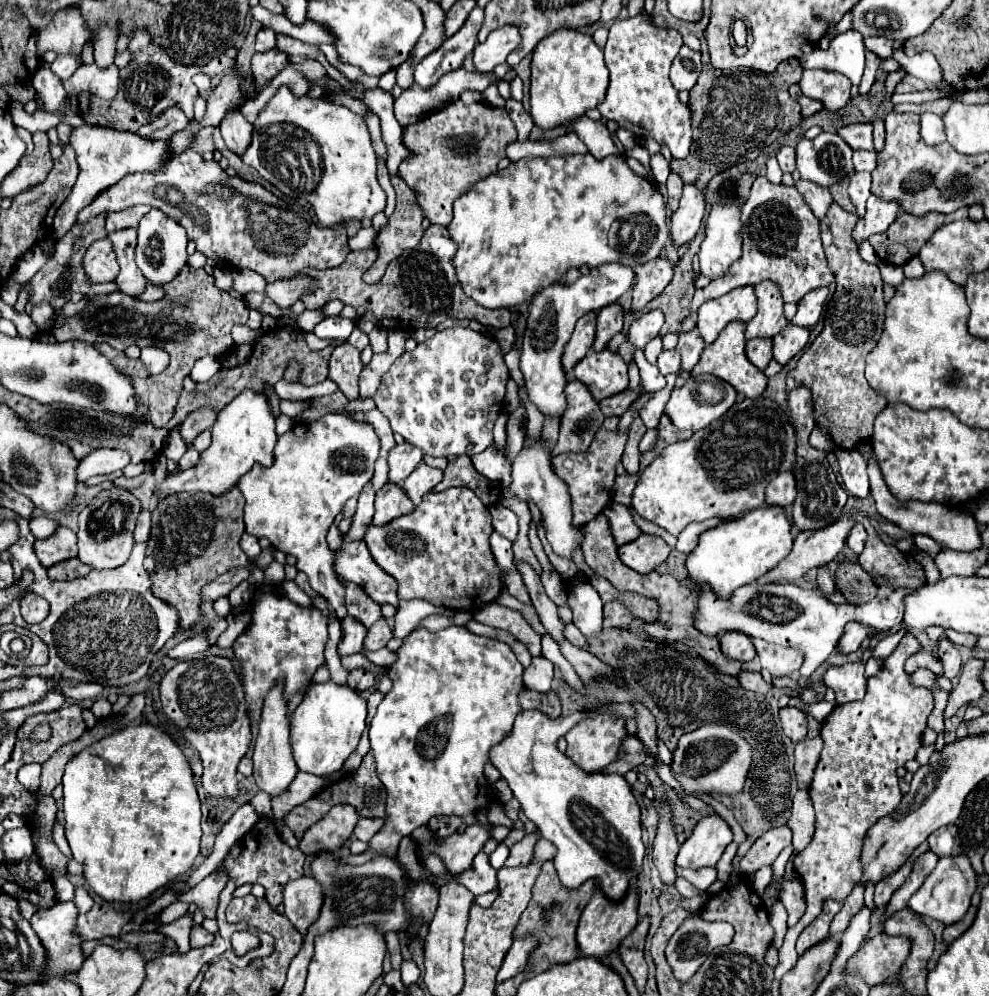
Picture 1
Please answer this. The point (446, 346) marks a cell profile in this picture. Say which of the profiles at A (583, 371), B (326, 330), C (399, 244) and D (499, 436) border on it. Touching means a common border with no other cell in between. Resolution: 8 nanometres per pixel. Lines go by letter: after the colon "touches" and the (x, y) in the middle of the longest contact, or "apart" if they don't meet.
A: apart
B: apart
C: apart
D: touches (493, 425)

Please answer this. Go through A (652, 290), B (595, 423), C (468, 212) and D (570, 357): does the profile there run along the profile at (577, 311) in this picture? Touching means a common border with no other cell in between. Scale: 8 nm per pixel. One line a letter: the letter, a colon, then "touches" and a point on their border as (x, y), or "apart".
A: touches (633, 277)
B: touches (565, 397)
C: touches (613, 262)
D: touches (568, 341)

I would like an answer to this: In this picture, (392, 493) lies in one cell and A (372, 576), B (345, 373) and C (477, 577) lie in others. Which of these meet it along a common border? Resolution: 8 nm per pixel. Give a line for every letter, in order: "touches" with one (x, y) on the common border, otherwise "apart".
A: apart
B: apart
C: touches (393, 519)

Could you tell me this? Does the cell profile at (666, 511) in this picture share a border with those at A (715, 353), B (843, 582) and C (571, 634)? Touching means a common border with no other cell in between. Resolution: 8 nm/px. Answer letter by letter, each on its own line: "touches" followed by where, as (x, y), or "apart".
A: touches (749, 397)
B: apart
C: apart

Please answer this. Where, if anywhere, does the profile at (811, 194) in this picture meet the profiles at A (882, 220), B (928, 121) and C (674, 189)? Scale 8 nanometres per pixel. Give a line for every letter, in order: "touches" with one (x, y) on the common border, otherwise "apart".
A: apart
B: apart
C: apart

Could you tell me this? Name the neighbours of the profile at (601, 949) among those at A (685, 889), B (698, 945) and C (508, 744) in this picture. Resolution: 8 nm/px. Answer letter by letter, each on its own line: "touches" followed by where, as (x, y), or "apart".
A: apart
B: apart
C: touches (609, 899)

